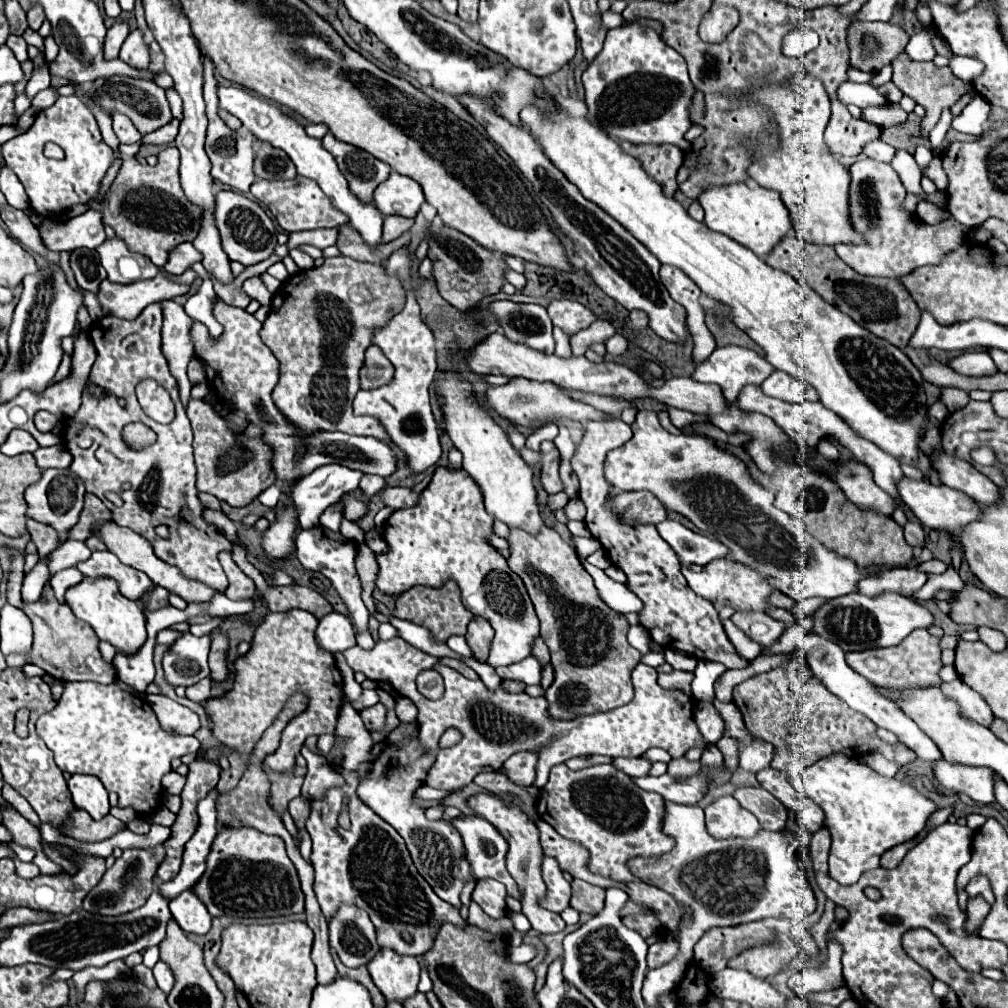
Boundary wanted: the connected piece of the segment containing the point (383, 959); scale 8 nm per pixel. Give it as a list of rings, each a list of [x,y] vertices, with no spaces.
[[[381,948],[367,970],[387,1000],[403,1002],[417,992],[421,966],[413,956],[401,956],[389,948]]]

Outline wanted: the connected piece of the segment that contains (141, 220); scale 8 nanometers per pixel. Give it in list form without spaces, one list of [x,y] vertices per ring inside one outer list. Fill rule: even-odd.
[[[165,148],[157,154],[157,164],[139,164],[135,158],[125,158],[123,166],[105,194],[103,202],[93,202],[93,208],[105,212],[105,224],[109,224],[119,238],[123,238],[129,250],[145,254],[155,266],[163,268],[169,260],[169,252],[183,242],[193,242],[201,230],[201,208],[187,200],[179,184],[179,150]]]

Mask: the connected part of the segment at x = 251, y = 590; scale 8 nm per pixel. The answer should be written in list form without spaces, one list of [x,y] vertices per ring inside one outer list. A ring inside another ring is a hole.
[[[223,552],[219,556],[221,560],[221,566],[229,578],[229,588],[225,590],[227,598],[231,600],[247,600],[247,598],[253,598],[255,596],[255,584],[251,578],[247,578],[239,568],[237,564],[231,560],[231,552]]]

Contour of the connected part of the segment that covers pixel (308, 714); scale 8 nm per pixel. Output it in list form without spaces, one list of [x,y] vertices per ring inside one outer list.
[[[305,610],[269,614],[263,620],[263,624],[257,628],[253,636],[251,650],[235,662],[237,674],[233,690],[225,698],[205,702],[205,712],[209,714],[213,724],[211,732],[221,744],[237,750],[239,754],[249,756],[253,744],[277,718],[285,700],[289,700],[289,696],[297,692],[309,694],[309,708],[289,722],[289,726],[283,730],[281,746],[273,756],[269,756],[269,760],[265,760],[265,766],[279,772],[291,772],[295,766],[295,756],[299,754],[309,734],[335,732],[343,700],[343,680],[335,666],[333,654],[325,652],[317,644],[315,628],[315,616]]]

